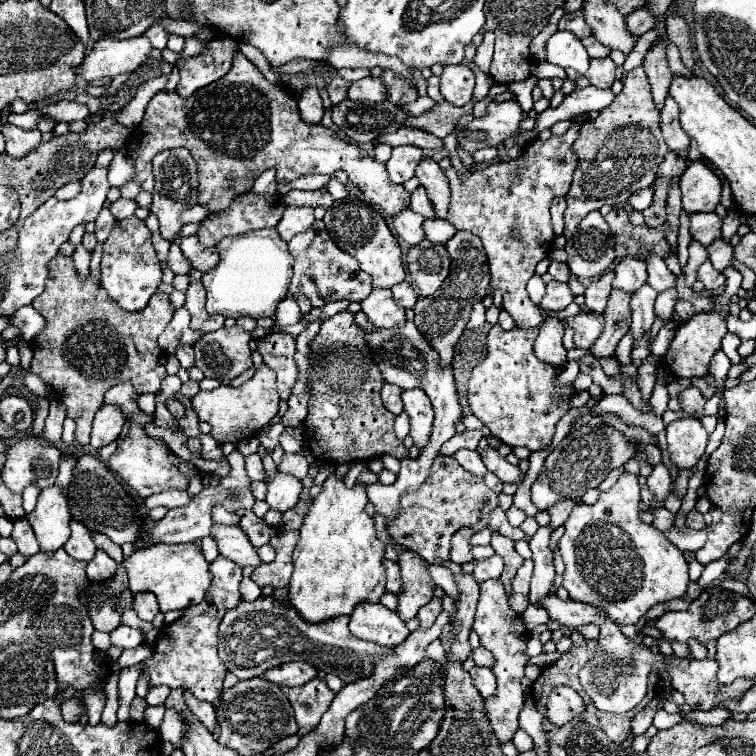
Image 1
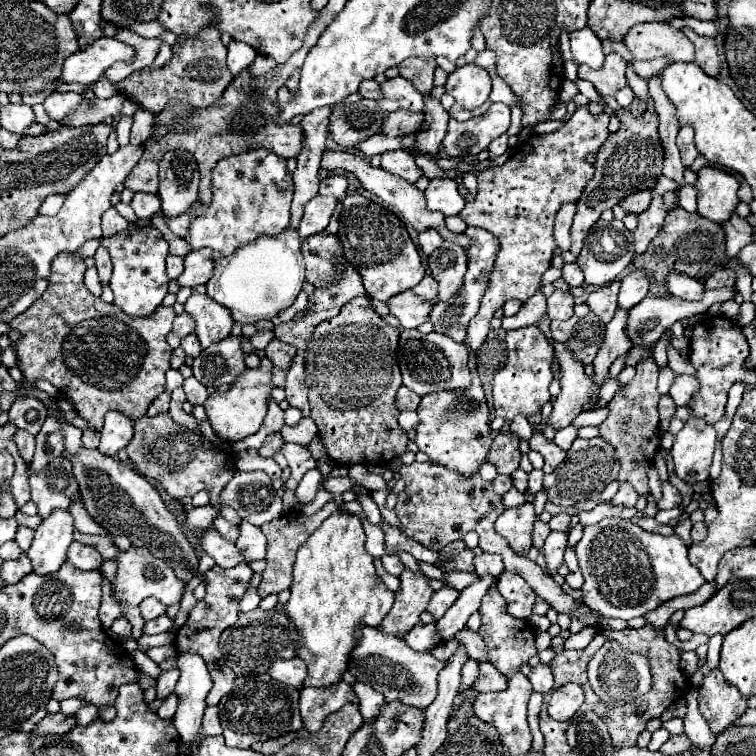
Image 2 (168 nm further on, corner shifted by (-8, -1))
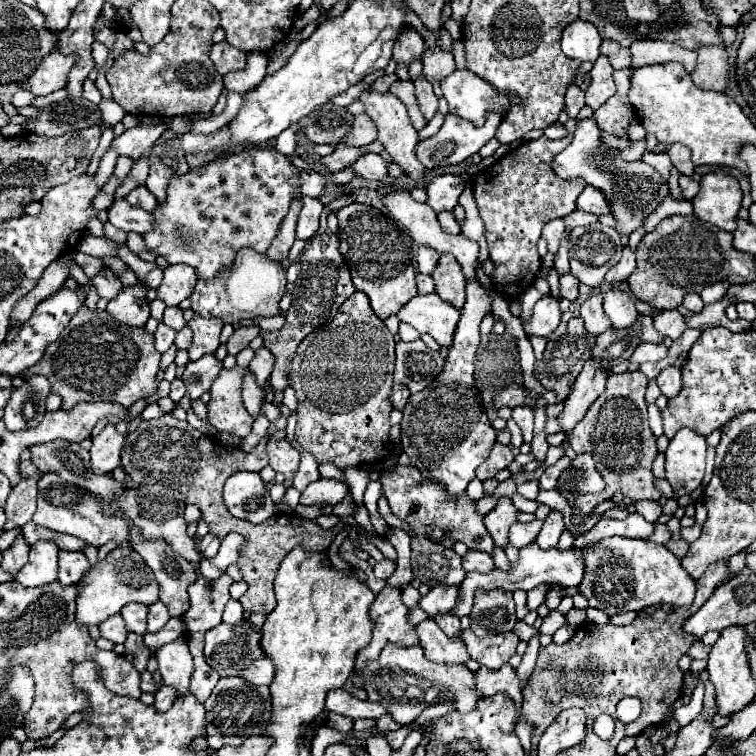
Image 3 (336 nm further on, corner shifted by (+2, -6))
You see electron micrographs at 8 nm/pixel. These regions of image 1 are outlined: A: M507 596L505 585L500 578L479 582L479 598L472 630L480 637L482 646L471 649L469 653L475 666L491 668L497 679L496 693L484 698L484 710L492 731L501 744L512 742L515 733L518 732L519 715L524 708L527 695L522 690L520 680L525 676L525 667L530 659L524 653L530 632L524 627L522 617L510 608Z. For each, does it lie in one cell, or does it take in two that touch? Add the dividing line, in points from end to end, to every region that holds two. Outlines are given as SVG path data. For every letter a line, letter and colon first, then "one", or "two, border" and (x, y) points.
A: two, border (482, 646), (494, 659), (491, 667)

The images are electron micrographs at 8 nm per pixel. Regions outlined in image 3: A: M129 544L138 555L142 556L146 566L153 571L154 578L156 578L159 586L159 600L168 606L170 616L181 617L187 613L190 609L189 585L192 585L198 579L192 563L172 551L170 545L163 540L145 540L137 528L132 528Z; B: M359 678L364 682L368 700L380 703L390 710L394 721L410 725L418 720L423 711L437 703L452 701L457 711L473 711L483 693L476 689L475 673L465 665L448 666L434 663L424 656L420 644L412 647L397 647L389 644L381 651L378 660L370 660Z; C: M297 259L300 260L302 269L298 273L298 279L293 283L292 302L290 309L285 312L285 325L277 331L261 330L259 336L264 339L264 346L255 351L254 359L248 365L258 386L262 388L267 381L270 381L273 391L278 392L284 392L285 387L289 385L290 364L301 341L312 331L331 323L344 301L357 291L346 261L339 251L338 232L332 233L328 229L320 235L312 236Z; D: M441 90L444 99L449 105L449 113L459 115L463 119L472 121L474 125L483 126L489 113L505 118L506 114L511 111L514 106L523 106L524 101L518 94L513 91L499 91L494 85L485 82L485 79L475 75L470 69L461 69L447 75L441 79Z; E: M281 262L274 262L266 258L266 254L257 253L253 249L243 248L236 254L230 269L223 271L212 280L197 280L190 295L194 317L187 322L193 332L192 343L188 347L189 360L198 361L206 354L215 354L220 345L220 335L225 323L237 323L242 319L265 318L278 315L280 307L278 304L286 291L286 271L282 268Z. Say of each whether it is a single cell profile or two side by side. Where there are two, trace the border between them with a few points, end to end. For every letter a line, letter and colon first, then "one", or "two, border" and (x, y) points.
A: one
B: one
C: two, border (265, 345), (265, 348), (274, 357), (269, 380)
D: one
E: two, border (195, 314), (204, 317), (216, 317), (224, 323)

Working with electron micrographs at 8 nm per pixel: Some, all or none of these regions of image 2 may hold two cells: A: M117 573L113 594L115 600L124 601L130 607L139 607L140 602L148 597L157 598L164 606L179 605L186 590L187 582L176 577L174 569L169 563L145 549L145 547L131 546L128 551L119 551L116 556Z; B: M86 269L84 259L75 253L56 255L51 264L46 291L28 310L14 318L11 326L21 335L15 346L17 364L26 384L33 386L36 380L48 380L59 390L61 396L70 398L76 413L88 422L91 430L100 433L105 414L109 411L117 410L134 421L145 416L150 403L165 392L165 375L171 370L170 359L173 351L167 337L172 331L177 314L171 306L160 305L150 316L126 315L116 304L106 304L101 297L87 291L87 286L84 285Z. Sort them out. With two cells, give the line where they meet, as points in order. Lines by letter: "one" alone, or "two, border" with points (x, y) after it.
A: one
B: one

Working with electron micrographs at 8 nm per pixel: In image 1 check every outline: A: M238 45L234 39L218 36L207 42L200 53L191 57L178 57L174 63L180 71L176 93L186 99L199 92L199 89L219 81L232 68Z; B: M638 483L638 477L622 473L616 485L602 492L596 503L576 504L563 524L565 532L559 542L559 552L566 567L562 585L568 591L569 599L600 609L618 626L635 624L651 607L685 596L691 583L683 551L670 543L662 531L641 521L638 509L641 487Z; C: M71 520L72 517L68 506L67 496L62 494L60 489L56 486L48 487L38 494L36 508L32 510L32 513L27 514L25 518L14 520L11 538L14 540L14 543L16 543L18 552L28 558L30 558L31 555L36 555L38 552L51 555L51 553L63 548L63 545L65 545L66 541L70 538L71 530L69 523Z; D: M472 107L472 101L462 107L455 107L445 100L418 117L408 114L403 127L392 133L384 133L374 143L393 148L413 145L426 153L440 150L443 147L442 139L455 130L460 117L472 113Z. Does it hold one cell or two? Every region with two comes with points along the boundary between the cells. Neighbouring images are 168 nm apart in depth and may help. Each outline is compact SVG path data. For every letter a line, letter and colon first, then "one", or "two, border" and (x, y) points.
A: one
B: one
C: two, border (26, 517), (39, 546), (39, 551)
D: two, border (403, 126), (421, 128), (441, 140)

